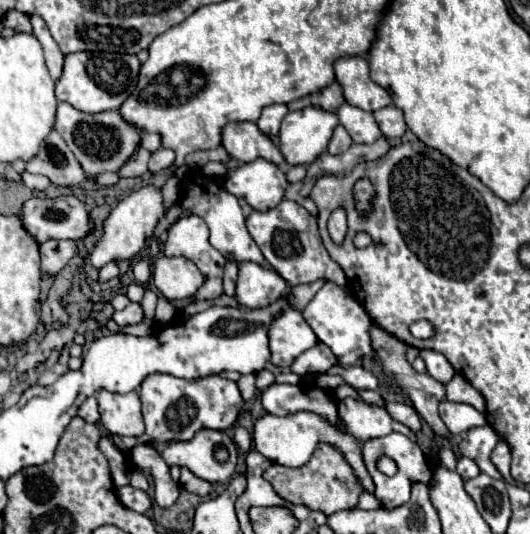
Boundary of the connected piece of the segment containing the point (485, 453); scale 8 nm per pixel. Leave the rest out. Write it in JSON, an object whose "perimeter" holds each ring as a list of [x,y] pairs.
{"perimeter":[[[487,424],[481,428],[471,428],[463,440],[459,442],[459,452],[471,460],[475,460],[475,464],[481,468],[481,472],[489,474],[491,478],[501,478],[501,474],[497,472],[497,468],[491,464],[489,454],[491,450],[497,446],[501,438],[497,436],[497,432]]]}

